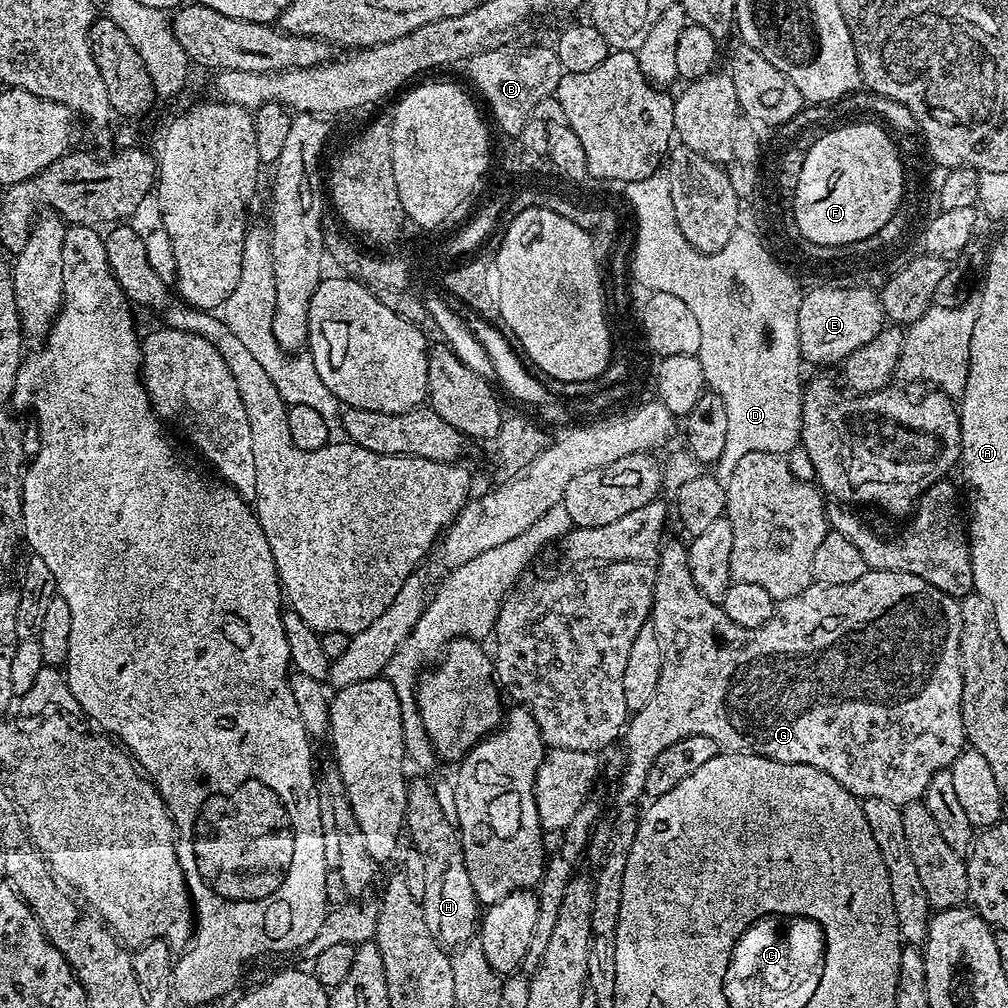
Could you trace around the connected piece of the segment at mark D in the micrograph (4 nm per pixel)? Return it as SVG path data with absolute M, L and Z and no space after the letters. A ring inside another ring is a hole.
M663 171L650 178L630 182L627 190L640 214L640 245L638 252L630 252L636 266L630 276L640 288L651 284L649 293L665 292L682 298L690 306L698 326L702 329L702 346L698 353L707 387L722 398L726 406L726 450L718 462L719 475L726 478L738 466L738 458L755 452L787 454L800 444L800 402L802 399L802 361L796 357L798 312L796 288L792 280L768 259L747 230L738 230L717 252L700 252L692 246L678 228L674 202L670 198L670 182Z

